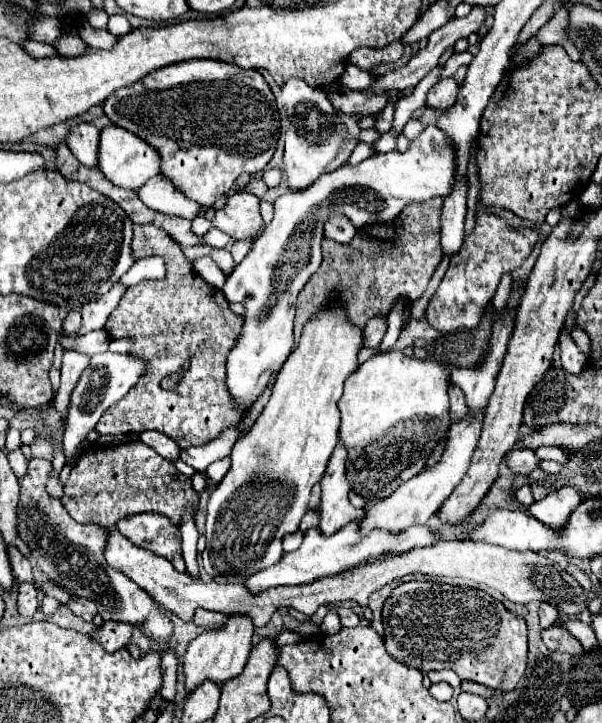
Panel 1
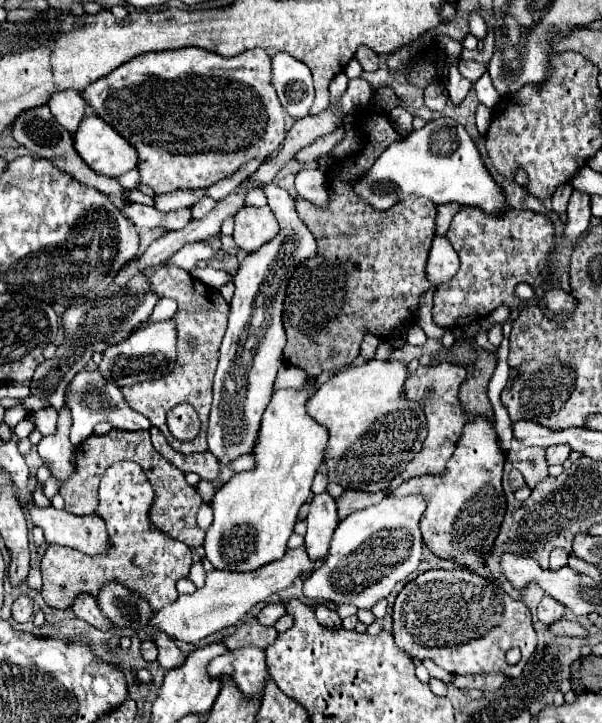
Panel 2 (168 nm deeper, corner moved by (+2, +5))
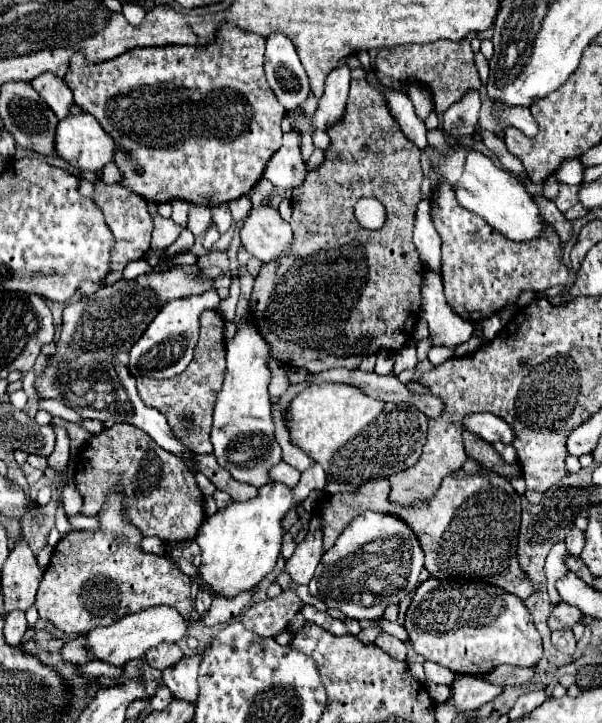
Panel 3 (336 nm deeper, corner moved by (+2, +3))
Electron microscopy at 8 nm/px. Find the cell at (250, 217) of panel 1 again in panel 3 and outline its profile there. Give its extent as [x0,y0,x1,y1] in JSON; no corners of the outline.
[241,206,293,262]

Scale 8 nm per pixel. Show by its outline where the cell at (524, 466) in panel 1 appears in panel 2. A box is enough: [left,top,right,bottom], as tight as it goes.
[545,444,571,464]

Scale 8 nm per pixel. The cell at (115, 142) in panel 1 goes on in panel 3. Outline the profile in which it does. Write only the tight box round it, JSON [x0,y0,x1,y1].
[55,112,115,172]

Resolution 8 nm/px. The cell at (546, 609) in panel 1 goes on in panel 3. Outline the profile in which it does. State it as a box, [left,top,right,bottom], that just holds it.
[549,602,585,630]

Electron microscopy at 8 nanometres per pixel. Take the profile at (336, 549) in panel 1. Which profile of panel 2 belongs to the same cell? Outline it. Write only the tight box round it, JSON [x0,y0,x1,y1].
[153,548,325,642]

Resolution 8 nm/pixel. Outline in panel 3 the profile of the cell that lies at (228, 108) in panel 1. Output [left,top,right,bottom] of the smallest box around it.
[63,24,285,208]

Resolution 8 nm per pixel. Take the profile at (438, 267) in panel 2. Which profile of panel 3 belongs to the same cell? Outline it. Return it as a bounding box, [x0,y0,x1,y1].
[421,272,473,348]

